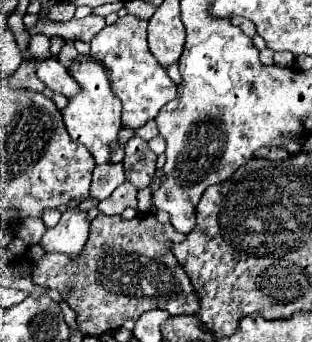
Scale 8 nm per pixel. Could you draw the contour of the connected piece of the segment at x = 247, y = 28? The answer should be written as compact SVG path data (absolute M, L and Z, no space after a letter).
M234 16L234 18L230 18L230 22L234 24L234 26L238 26L246 36L254 36L256 34L256 28L254 28L254 24L248 20L248 18L240 18L240 16Z

